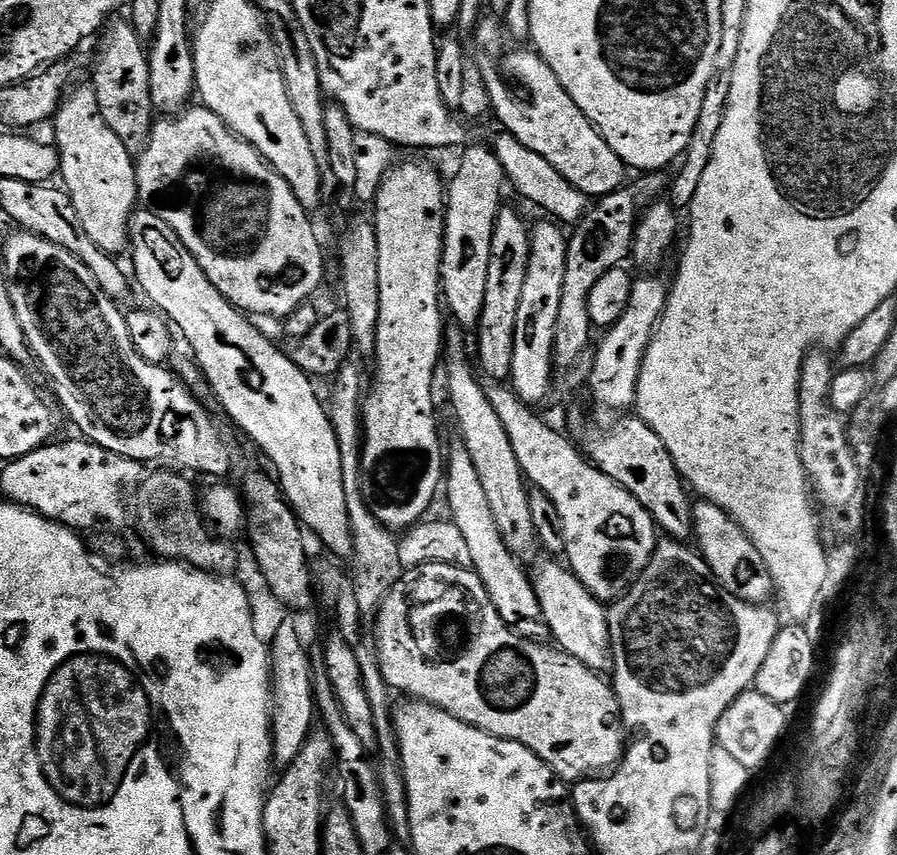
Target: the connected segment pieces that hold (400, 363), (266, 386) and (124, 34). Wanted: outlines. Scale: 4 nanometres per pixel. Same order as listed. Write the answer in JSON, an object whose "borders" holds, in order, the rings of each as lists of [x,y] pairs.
{"borders":[[[[408,160],[405,164],[397,163],[391,169],[384,181],[381,183],[380,190],[374,201],[376,208],[376,220],[374,227],[378,238],[378,318],[376,319],[376,381],[372,384],[370,391],[363,397],[362,403],[362,427],[363,427],[363,461],[362,468],[365,473],[376,472],[376,477],[372,480],[372,496],[370,492],[370,505],[372,512],[377,519],[391,530],[411,529],[421,523],[429,514],[428,507],[432,504],[436,492],[441,491],[442,481],[446,475],[446,452],[440,449],[440,428],[436,425],[436,400],[432,397],[432,379],[436,376],[436,363],[441,363],[442,349],[446,343],[446,323],[440,314],[442,310],[442,291],[441,291],[441,271],[440,264],[443,262],[444,248],[444,217],[446,203],[446,184],[440,181],[440,176],[428,164],[419,164],[416,160]]],[[[147,210],[133,215],[131,256],[136,267],[135,283],[137,280],[141,290],[157,304],[155,307],[184,331],[211,395],[216,395],[225,414],[272,459],[280,491],[297,520],[334,555],[351,557],[351,520],[343,489],[342,454],[329,409],[312,385],[313,377],[296,366],[283,347],[275,348],[251,324],[253,321],[213,286],[194,254],[184,249],[162,218]]],[[[124,22],[110,28],[103,33],[105,36],[100,44],[100,57],[96,60],[90,84],[98,94],[98,110],[102,110],[106,126],[110,126],[110,130],[122,138],[122,146],[126,146],[129,152],[139,154],[148,145],[154,123],[148,54],[145,43],[131,23]]]]}

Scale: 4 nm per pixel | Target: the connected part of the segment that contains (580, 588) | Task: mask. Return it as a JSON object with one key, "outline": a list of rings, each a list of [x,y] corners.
{"outline":[[[556,558],[544,559],[548,560],[542,561],[537,566],[536,572],[531,573],[531,578],[536,585],[538,602],[552,631],[551,639],[555,647],[565,652],[567,656],[573,656],[593,672],[607,673],[613,667],[614,657],[608,634],[608,614],[605,605],[596,599],[594,593],[579,580],[570,567]]]}

